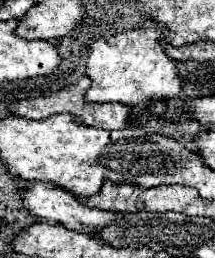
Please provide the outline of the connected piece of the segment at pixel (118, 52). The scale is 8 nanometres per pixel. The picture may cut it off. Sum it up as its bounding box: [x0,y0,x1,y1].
[85,23,183,107]

